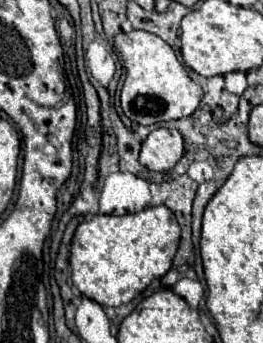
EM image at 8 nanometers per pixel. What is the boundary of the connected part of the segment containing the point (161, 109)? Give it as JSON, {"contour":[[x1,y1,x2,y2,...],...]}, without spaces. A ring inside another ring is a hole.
{"contour":[[148,31,118,33,114,47,122,55,126,67,126,81,120,99,122,109,130,121,138,125,154,125,160,121,190,117,198,109,204,91,188,77,172,47,158,35]]}

